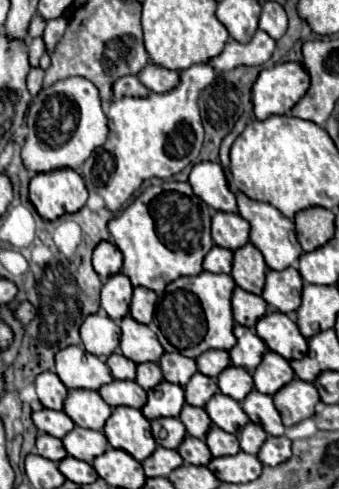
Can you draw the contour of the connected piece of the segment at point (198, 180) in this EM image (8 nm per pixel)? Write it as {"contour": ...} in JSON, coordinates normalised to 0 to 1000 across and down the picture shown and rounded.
{"contour":[[[584,331],[560,348],[555,376],[572,397],[614,421],[655,434],[696,434],[696,401],[667,376],[661,348],[643,331]]]}

